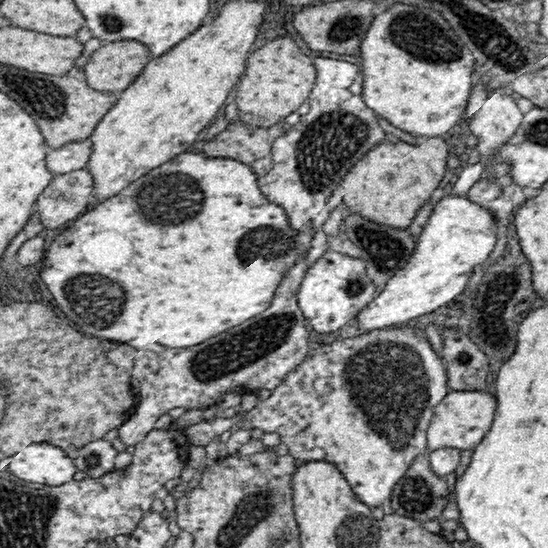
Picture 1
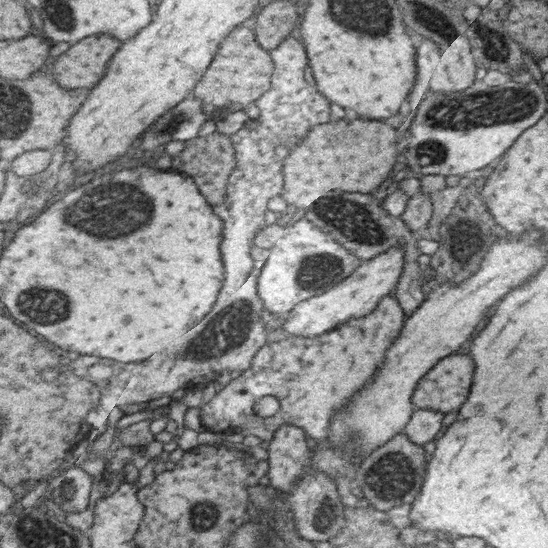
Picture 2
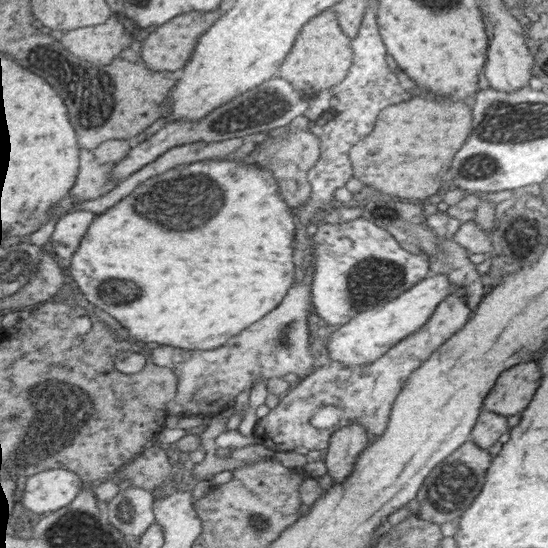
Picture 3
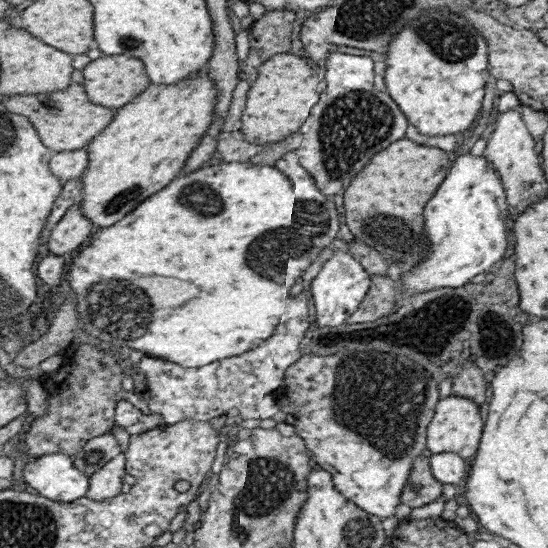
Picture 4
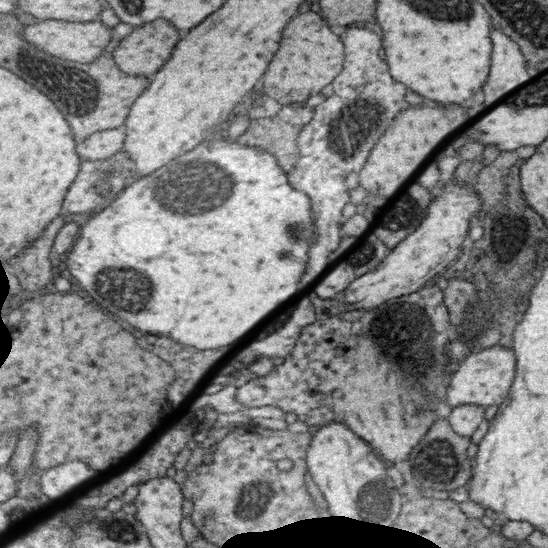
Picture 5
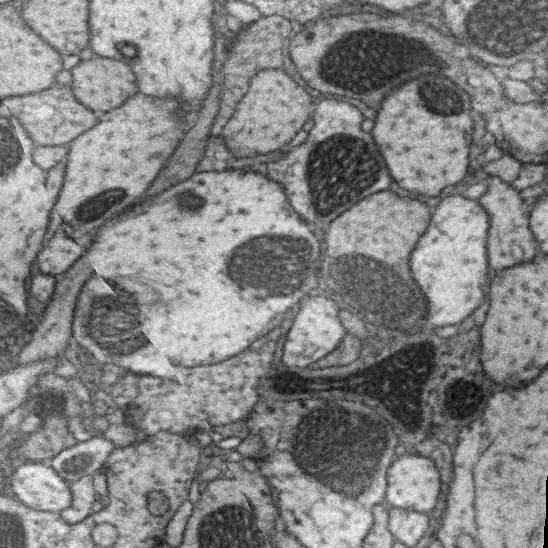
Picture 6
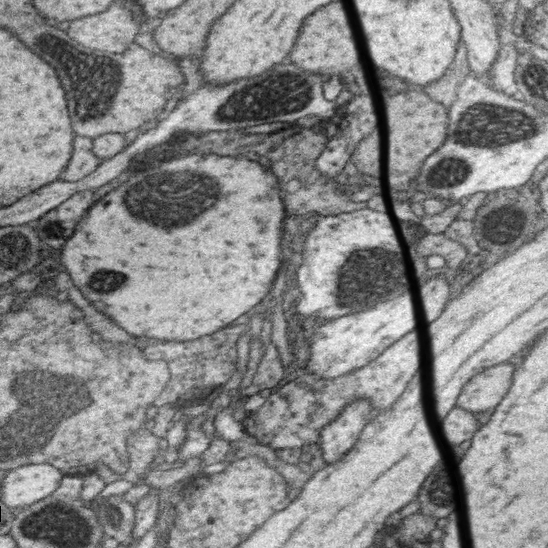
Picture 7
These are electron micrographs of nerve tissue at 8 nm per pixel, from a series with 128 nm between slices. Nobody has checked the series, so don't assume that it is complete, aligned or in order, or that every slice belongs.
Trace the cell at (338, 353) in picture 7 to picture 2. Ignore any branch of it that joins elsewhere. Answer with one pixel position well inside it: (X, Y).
(359, 296)

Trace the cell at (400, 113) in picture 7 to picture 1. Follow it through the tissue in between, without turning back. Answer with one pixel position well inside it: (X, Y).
(407, 168)

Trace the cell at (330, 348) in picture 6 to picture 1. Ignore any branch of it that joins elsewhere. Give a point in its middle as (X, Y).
(336, 288)

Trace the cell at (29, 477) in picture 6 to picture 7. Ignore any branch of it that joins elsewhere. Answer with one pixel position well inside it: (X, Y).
(25, 487)

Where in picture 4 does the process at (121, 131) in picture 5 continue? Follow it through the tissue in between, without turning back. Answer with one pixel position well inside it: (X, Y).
(71, 166)

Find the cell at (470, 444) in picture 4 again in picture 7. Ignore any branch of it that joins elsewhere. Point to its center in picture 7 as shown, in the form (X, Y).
(487, 389)

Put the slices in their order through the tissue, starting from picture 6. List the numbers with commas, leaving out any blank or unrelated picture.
6, 4, 1, 5, 2, 3, 7

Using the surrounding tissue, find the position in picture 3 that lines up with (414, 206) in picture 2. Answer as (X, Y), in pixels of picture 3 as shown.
(476, 216)

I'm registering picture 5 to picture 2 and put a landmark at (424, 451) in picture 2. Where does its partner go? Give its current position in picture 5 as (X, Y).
(467, 437)

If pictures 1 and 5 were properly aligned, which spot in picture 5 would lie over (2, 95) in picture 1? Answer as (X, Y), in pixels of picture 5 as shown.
(28, 87)

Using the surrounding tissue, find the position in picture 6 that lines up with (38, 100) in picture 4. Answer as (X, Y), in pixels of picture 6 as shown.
(27, 93)

